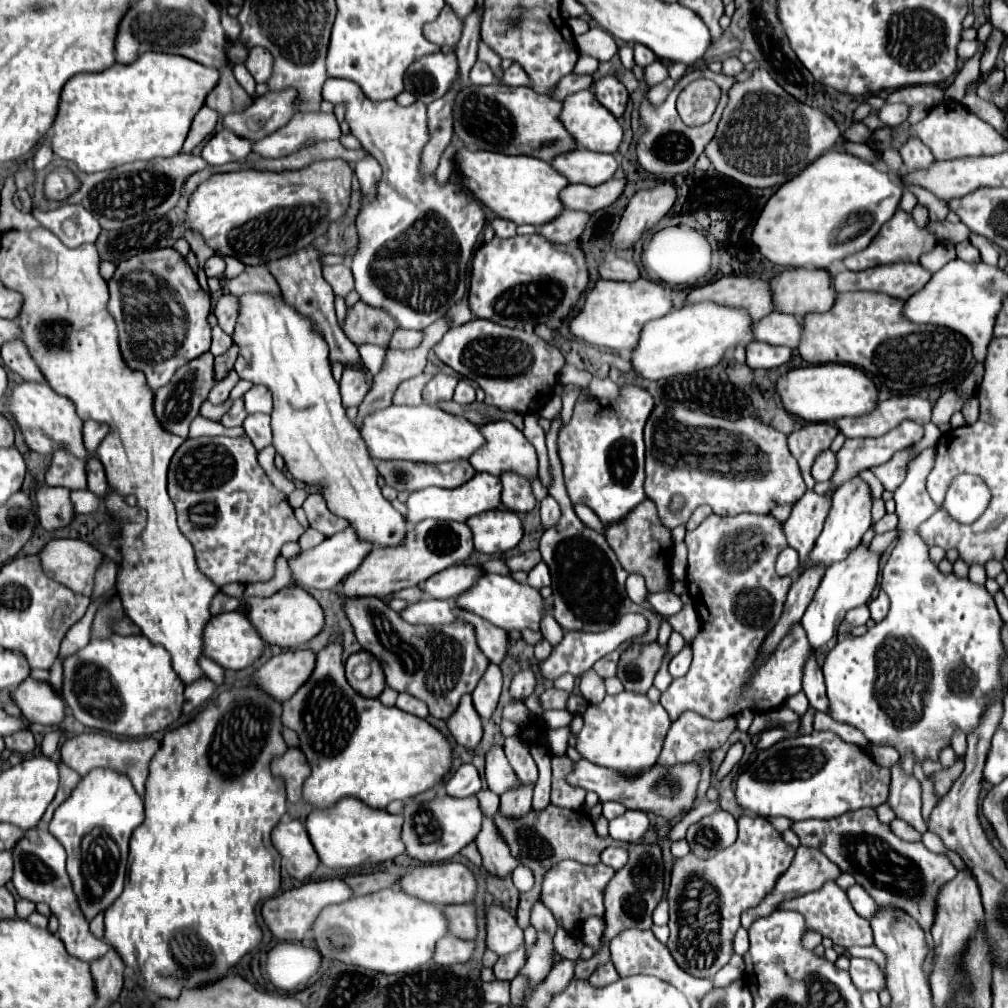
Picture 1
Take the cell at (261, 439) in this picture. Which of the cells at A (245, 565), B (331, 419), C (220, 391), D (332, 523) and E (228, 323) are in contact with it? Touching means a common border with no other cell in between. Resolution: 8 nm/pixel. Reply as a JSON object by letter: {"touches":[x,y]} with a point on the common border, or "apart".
{"A":{"touches":[251,442]},"B":{"touches":[270,429]},"C":"apart","D":"apart","E":"apart"}

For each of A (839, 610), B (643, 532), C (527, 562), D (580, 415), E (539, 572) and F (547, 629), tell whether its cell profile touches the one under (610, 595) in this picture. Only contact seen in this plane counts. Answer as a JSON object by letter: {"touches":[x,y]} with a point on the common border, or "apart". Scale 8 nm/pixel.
{"A":"apart","B":{"touches":[616,556]},"C":{"touches":[540,554]},"D":{"touches":[561,468]},"E":{"touches":[549,571]},"F":{"touches":[557,621]}}

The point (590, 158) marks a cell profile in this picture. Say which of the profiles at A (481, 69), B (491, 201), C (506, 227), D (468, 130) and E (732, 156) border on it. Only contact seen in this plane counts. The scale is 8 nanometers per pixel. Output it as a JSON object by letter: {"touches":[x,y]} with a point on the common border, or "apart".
{"A":"apart","B":{"touches":[559,173]},"C":"apart","D":{"touches":[562,153]},"E":"apart"}

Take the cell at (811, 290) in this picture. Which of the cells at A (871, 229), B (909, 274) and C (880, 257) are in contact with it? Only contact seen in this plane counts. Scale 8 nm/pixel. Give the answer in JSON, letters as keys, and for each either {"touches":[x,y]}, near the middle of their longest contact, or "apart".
{"A":{"touches":[803,267]},"B":{"touches":[833,283]},"C":"apart"}

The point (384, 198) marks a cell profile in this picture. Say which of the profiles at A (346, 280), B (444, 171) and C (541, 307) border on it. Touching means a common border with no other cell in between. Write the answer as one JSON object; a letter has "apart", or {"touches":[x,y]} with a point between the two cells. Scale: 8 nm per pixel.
{"A":{"touches":[352,274]},"B":{"touches":[439,184]},"C":{"touches":[469,269]}}

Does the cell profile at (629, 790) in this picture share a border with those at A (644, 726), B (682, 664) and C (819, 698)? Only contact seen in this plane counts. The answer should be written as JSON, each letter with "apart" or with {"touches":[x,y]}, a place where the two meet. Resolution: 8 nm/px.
{"A":{"touches":[617,769]},"B":"apart","C":"apart"}

